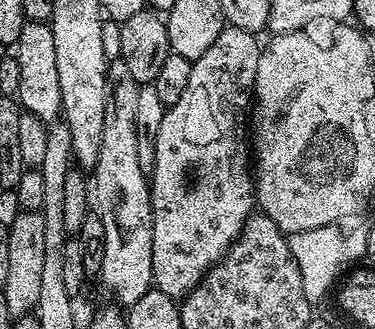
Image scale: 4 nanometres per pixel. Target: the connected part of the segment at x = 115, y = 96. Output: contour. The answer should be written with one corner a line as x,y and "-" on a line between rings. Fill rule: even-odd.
115,60
109,62
109,102
107,103
107,111
103,119
103,143
99,143
99,159
97,166
91,171
91,185
95,190
95,205
101,208
101,233
105,236
105,246
101,249
101,285
110,293
112,300
118,306
128,307
134,305
139,299
143,299
143,295
147,290
154,288
153,283
153,264
151,263
151,235
153,234
153,204
151,203
151,195
149,194
151,188
150,178
143,171
143,167
139,167
139,139
137,138
137,128
135,127
135,111
137,110
139,100
139,85
131,77
127,66
122,60

